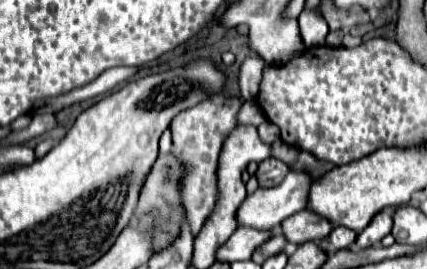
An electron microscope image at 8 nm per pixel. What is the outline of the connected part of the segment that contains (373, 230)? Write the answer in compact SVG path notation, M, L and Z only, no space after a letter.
M377 213L373 219L371 219L371 223L357 235L357 247L361 247L361 249L365 249L365 247L371 247L371 245L375 245L375 243L379 243L385 235L389 235L391 233L391 215L387 215L387 213Z

